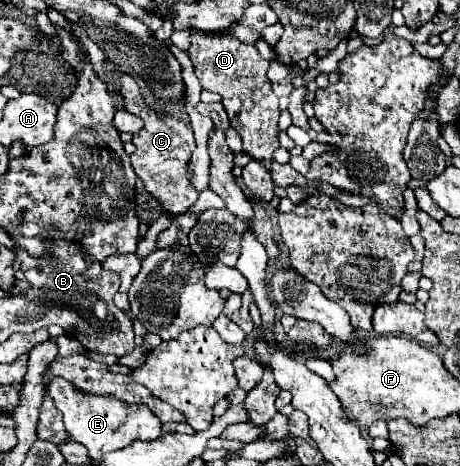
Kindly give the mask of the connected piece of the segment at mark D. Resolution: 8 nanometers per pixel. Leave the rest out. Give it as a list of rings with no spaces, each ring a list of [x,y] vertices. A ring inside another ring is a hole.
[[[192,30],[192,44],[188,48],[188,54],[202,88],[218,92],[222,96],[230,126],[242,136],[244,152],[252,154],[254,160],[264,162],[268,168],[268,164],[272,162],[272,154],[280,148],[278,96],[270,90],[270,80],[266,76],[270,62],[260,56],[256,46],[244,44],[228,32],[204,34],[200,30]]]

